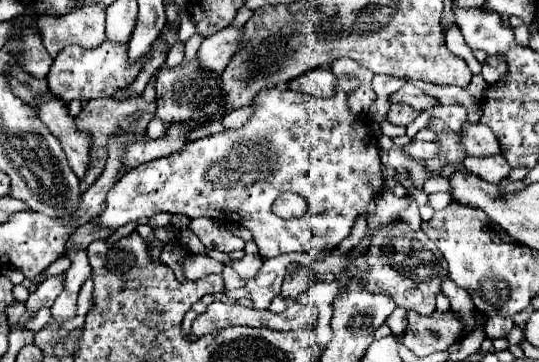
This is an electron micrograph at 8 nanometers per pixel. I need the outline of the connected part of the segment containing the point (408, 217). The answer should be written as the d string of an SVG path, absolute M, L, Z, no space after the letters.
M405 193L405 197L409 197L409 207L405 209L405 211L401 211L399 215L397 215L397 221L403 221L405 225L409 225L411 229L419 229L419 225L421 225L421 217L419 217L419 209L417 209L417 205L413 203L413 199L411 199L411 195L409 193Z

